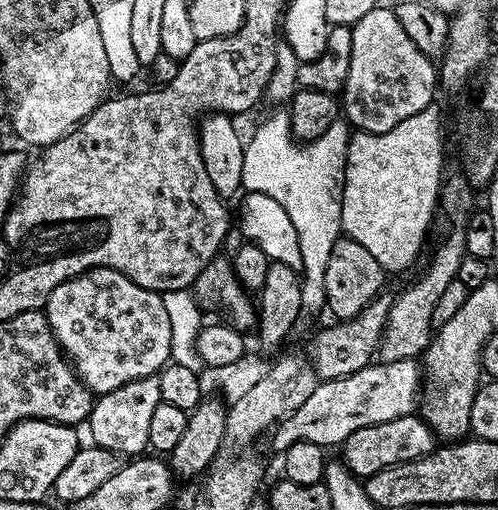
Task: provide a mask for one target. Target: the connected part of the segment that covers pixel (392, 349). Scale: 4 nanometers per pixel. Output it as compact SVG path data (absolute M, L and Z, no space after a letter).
M457 177L445 179L440 190L440 206L441 209L443 206L450 213L451 220L458 228L448 231L446 239L435 248L434 255L431 256L430 263L426 266L426 271L399 298L395 297L391 301L390 311L386 317L386 327L382 333L382 342L378 345L376 353L381 361L395 362L409 358L417 359L419 356L425 355L426 347L430 345L432 337L432 311L436 309L436 304L444 293L444 288L448 288L448 284L456 281L460 272L460 260L464 260L467 256L464 232L461 227L466 224L467 212L475 209L475 191L465 177Z

